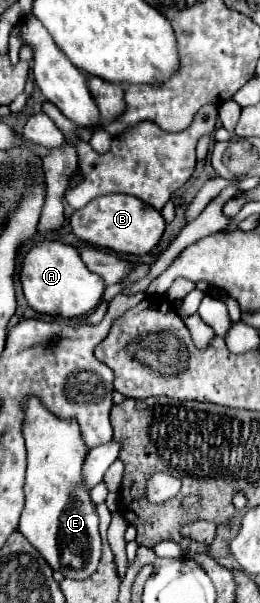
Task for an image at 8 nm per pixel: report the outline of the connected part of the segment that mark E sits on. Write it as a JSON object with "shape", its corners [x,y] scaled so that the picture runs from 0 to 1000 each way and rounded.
{"shape":[[[142,660],[96,667],[96,706],[88,706],[96,740],[104,740],[104,789],[96,789],[96,846],[81,852],[73,879],[81,886],[150,912],[204,945],[235,945],[250,959],[319,962],[350,955],[388,925],[381,896],[381,859],[342,816],[312,806],[312,769],[327,763],[327,740],[296,700],[235,697],[204,690]]]}

